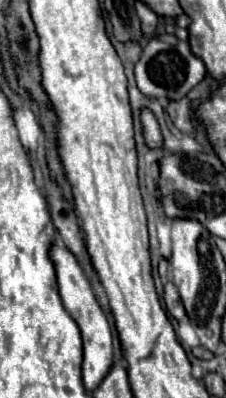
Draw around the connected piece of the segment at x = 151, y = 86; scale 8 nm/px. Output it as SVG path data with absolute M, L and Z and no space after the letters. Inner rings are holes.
M154 36L142 50L142 56L136 64L138 88L150 98L158 98L162 104L166 104L168 100L180 100L204 76L206 76L204 62L190 50L188 42L176 40L176 36Z

